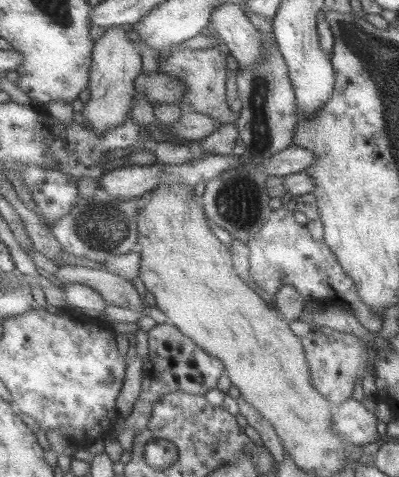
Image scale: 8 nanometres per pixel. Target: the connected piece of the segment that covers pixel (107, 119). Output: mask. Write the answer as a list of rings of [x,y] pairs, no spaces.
[[[121,26],[107,27],[107,32],[95,40],[93,66],[90,72],[90,98],[84,104],[86,127],[90,127],[99,137],[109,130],[123,126],[131,116],[135,101],[135,80],[143,72],[143,60],[137,43],[130,40]]]

